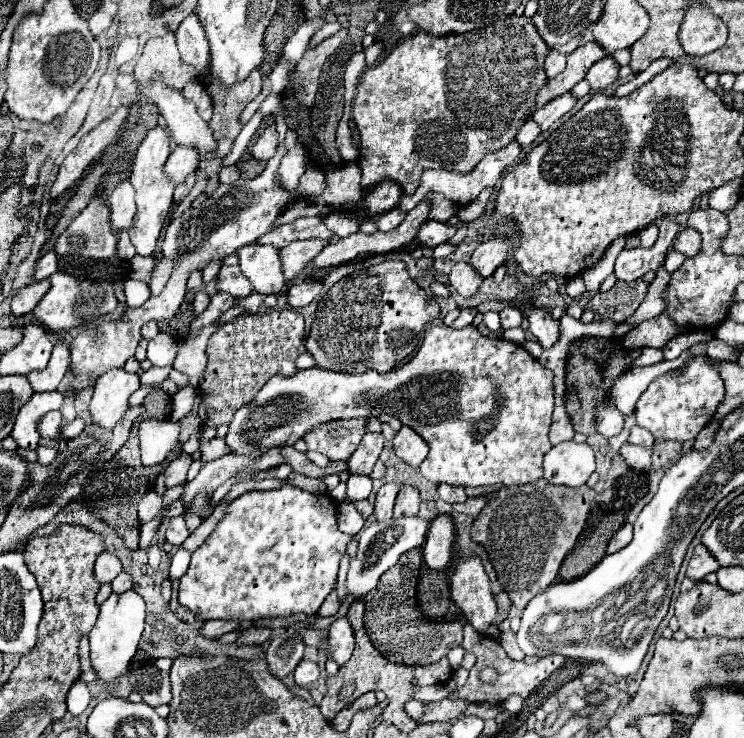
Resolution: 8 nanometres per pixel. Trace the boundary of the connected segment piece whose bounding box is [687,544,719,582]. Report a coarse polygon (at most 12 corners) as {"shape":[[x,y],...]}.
{"shape":[[695,546],[687,564],[687,578],[703,580],[717,572],[717,560],[705,546]]}

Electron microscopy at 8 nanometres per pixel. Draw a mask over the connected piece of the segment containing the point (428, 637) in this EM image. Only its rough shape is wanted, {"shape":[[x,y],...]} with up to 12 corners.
{"shape":[[419,548],[365,598],[365,630],[387,658],[433,664],[463,624],[429,620],[417,604]]}

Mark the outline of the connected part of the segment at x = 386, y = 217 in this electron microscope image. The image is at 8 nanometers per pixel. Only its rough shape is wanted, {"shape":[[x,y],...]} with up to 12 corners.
{"shape":[[399,208],[373,216],[377,230],[389,232],[405,218]]}

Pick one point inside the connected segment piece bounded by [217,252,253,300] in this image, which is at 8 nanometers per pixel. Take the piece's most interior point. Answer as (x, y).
(233, 282)

